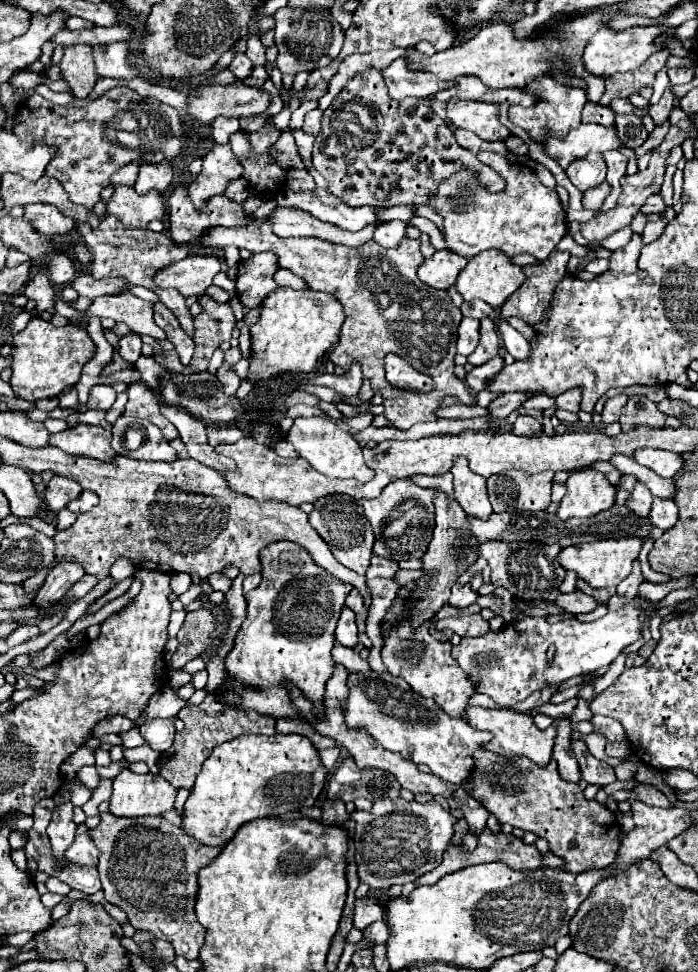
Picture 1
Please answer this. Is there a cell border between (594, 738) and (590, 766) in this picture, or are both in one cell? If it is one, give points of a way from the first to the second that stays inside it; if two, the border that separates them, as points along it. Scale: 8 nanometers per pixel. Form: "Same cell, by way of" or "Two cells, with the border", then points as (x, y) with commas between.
Two cells, with the border (572, 740), (584, 740), (593, 756), (598, 760), (602, 760), (602, 762), (611, 764), (614, 768)

